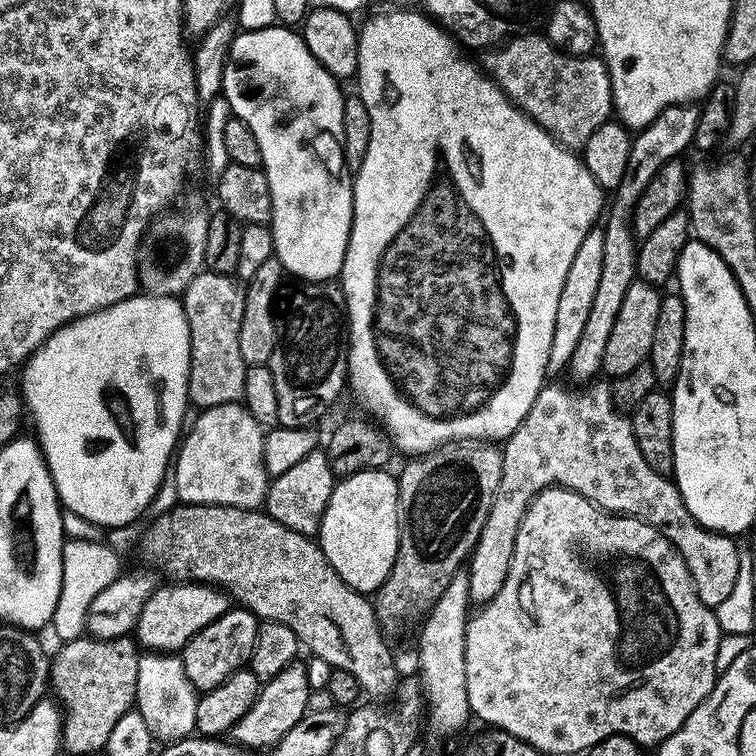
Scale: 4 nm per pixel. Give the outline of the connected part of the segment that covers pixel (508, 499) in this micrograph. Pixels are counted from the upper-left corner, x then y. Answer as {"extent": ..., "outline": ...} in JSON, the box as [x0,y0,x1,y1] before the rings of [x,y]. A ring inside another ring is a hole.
{"extent":[466,382,740,610],"outline":[[[552,382],[545,383],[538,398],[534,398],[526,418],[514,430],[514,434],[503,441],[502,478],[498,482],[498,490],[482,526],[482,534],[466,564],[468,599],[473,605],[483,606],[490,603],[494,594],[502,590],[502,582],[506,582],[510,558],[516,549],[514,538],[518,534],[518,526],[526,507],[525,501],[520,501],[520,488],[532,487],[531,491],[538,493],[543,488],[553,486],[570,488],[580,496],[585,496],[587,500],[606,506],[607,511],[613,514],[634,516],[657,528],[686,562],[698,598],[702,598],[707,608],[715,610],[720,602],[729,597],[738,577],[740,544],[733,537],[703,528],[690,514],[690,510],[686,510],[682,494],[677,490],[675,483],[665,473],[654,471],[646,462],[646,458],[642,458],[642,452],[634,442],[631,419],[613,404],[611,387],[607,383],[600,383],[592,382],[587,386],[571,386],[572,388],[563,388],[562,385]]]}

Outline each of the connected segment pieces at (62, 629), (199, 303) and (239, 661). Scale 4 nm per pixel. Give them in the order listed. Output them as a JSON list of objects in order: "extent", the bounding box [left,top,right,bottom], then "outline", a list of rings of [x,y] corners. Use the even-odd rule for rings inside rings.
[{"extent":[51,540,121,642],"outline":[[[94,540],[65,541],[62,558],[62,590],[59,592],[58,605],[52,615],[51,629],[59,637],[58,640],[67,642],[79,639],[83,635],[87,625],[87,615],[90,602],[94,600],[121,573],[120,560],[117,554],[108,546]]]},{"extent":[182,271,249,409],"outline":[[[203,271],[196,275],[194,282],[182,293],[182,303],[186,322],[190,326],[190,374],[188,375],[188,403],[197,409],[213,408],[223,404],[235,404],[244,395],[244,379],[249,365],[242,358],[238,346],[238,330],[242,330],[242,310],[244,309],[244,288],[232,276]]]},{"extent":[182,607,258,690],"outline":[[[233,607],[210,626],[206,626],[182,650],[186,677],[197,690],[207,690],[226,682],[230,674],[241,671],[251,661],[258,618],[247,608]]]}]

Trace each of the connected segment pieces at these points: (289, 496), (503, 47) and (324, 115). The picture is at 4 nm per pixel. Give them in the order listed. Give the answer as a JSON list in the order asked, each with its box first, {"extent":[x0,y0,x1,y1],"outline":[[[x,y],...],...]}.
[{"extent":[263,450,337,537],"outline":[[[313,450],[306,454],[306,458],[294,462],[290,470],[286,470],[269,483],[268,495],[264,498],[263,507],[269,516],[282,522],[282,526],[303,536],[315,537],[320,531],[320,523],[330,502],[332,489],[337,483],[337,477],[333,476],[330,470],[327,455],[323,451]]]},{"extent":[483,34,614,150],"outline":[[[525,34],[513,36],[511,40],[493,47],[483,53],[483,71],[495,84],[503,90],[504,95],[540,127],[540,129],[561,148],[583,150],[590,134],[598,130],[598,126],[609,123],[614,107],[612,83],[608,77],[608,65],[599,55],[570,56],[561,48],[554,47],[544,34]]]},{"extent":[220,26,353,282],"outline":[[[273,26],[254,30],[253,32],[241,31],[232,40],[232,45],[226,58],[224,67],[224,77],[220,87],[222,95],[230,104],[231,115],[240,120],[258,138],[258,150],[260,151],[260,163],[266,178],[270,182],[270,194],[272,195],[272,218],[270,227],[272,237],[274,238],[274,256],[284,267],[285,273],[292,272],[304,282],[332,282],[339,277],[346,250],[348,249],[348,239],[352,229],[352,181],[353,177],[349,175],[344,166],[344,139],[342,138],[342,114],[344,113],[345,93],[340,92],[342,88],[341,81],[334,79],[322,65],[314,54],[306,46],[303,35],[299,31],[293,30],[288,26]]]}]

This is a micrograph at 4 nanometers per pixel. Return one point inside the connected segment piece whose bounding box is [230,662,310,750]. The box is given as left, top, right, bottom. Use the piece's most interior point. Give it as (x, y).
(281, 703)

